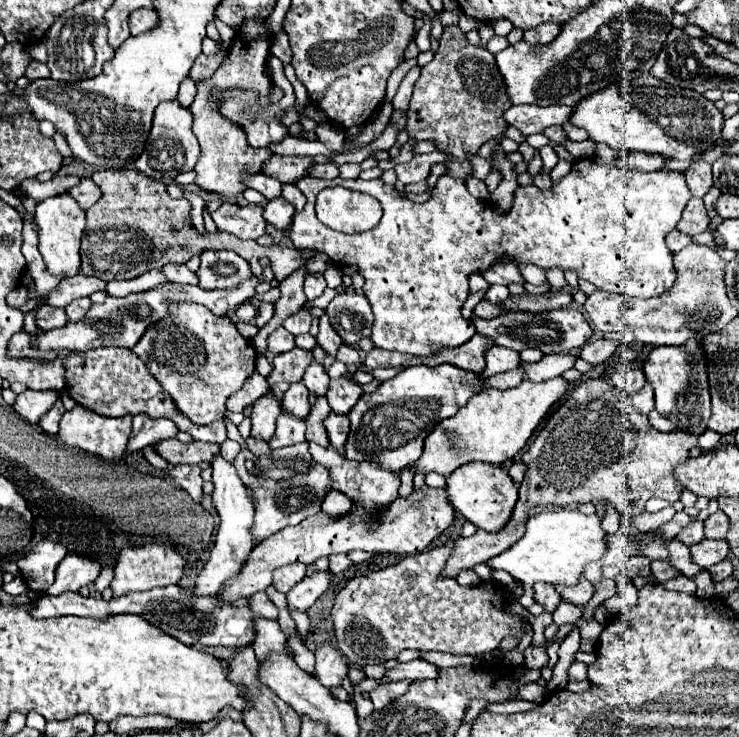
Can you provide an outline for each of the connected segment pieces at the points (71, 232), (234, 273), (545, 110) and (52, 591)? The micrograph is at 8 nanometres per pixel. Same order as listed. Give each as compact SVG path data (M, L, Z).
M69 193L41 201L35 211L35 223L39 227L39 253L43 257L47 271L51 275L63 275L63 277L77 275L81 265L79 243L85 229L85 211L77 205L77 201L73 201Z
M203 251L197 277L201 289L233 289L251 279L253 271L235 251Z
M515 105L503 113L505 121L517 127L525 137L533 133L543 133L551 125L565 125L571 119L571 109L565 105Z
M67 555L57 571L55 571L55 583L47 589L47 595L58 596L61 593L79 593L81 587L91 585L101 571L101 565L97 561L79 557L79 555Z

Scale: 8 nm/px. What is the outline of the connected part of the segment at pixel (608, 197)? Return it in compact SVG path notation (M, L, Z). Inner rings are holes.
M587 157L587 159L577 159L573 165L581 165L581 171L579 169L571 169L561 181L553 183L549 189L539 189L537 185L519 185L513 193L513 205L507 213L499 213L491 201L479 201L475 199L467 189L465 189L465 183L459 181L459 179L451 179L447 175L443 175L437 185L435 185L435 191L433 191L433 197L427 201L427 203L413 203L411 199L407 197L401 197L399 191L393 187L393 185L387 185L383 183L383 179L371 179L371 181L363 181L363 179L351 179L351 181L345 181L345 179L317 179L317 177L301 177L295 185L303 191L303 195L307 197L307 205L301 213L297 213L293 217L293 227L291 227L291 243L297 247L297 249L315 249L315 251L321 251L325 255L329 255L337 265L343 265L343 267L351 267L355 265L357 267L357 273L365 279L365 285L363 285L363 291L365 291L365 297L369 299L371 303L371 309L373 309L373 315L375 315L375 323L371 327L371 341L381 347L381 349L395 349L395 351L401 351L401 353L409 353L409 355L421 355L421 357L427 357L431 353L431 347L433 345L445 345L445 347L457 347L457 345L463 345L465 341L469 341L475 331L469 333L469 327L471 323L467 323L463 317L461 317L461 305L465 303L467 299L467 287L469 287L469 277L473 273L485 273L489 271L495 263L499 261L509 261L509 263L515 263L515 265L527 265L527 263L533 263L541 269L561 269L561 271L575 271L579 279L585 279L589 283L593 283L597 289L601 291L609 291L609 293L627 293L631 297L657 297L661 293L665 293L673 281L675 281L675 267L673 267L673 255L671 251L667 249L665 245L665 235L675 229L675 225L679 223L681 219L681 213L687 205L687 201L691 199L691 191L687 187L687 181L685 181L685 173L681 171L635 171L635 169L619 169L619 167L611 167L611 165L605 165L599 161L599 157ZM333 185L341 185L341 187L349 187L353 191L361 191L361 193L367 193L367 195L373 195L375 199L379 199L381 207L383 207L383 219L379 221L379 225L371 231L365 231L365 233L357 233L357 235L345 235L345 233L337 233L325 225L321 225L315 217L315 211L313 211L313 205L315 205L315 197L321 189L327 187L333 187Z

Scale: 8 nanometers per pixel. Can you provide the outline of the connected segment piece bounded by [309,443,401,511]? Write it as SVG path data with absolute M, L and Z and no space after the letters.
M309 443L309 453L311 453L311 457L315 457L315 461L329 467L333 489L343 491L345 495L349 495L353 499L353 503L361 503L363 507L367 507L371 511L389 505L399 491L401 481L397 477L397 471L379 469L379 465L371 465L371 461L359 461L359 463L347 461L347 457L341 457L339 453L335 453L335 449L331 449L331 447L325 449L325 447L315 445L315 443Z

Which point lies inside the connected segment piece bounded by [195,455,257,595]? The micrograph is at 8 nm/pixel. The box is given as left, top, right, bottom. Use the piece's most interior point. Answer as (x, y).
(234, 541)

